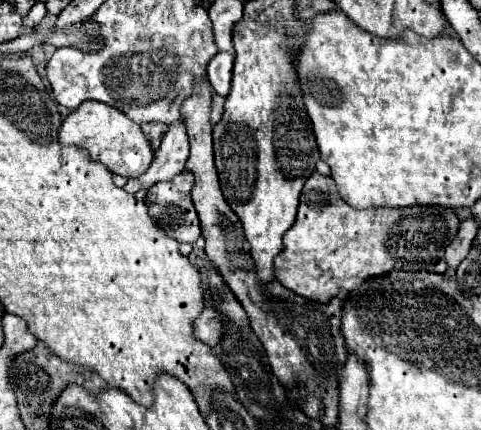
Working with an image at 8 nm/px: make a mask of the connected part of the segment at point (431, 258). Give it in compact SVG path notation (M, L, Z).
M313 172L301 192L299 212L295 224L285 232L283 244L285 250L275 258L275 276L291 292L305 296L315 302L327 302L333 296L347 298L361 280L367 280L377 274L387 274L389 270L433 270L433 266L443 260L445 248L453 242L459 230L459 216L455 210L445 206L409 206L409 208L351 208L337 192L337 186L331 176Z

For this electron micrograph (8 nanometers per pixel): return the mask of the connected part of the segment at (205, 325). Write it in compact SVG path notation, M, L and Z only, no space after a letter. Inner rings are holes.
M205 308L199 314L199 318L195 318L195 322L193 322L195 338L199 338L203 344L209 344L209 346L217 346L219 344L221 330L223 330L221 316L215 310L211 310L211 308Z

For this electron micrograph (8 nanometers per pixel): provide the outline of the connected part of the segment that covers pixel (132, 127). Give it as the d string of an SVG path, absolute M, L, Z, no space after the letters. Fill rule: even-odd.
M97 100L83 102L75 112L71 112L63 120L61 130L59 130L59 142L85 148L91 160L103 162L113 174L121 174L125 178L143 174L155 156L155 150L149 138L143 134L137 122L127 118L127 114L123 114L121 110L107 106L103 102L97 102Z

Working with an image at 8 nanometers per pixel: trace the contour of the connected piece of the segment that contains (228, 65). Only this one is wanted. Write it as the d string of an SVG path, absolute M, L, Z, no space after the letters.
M217 52L211 58L211 62L207 64L207 80L213 86L213 90L221 96L229 94L231 70L233 70L233 54L231 52Z

